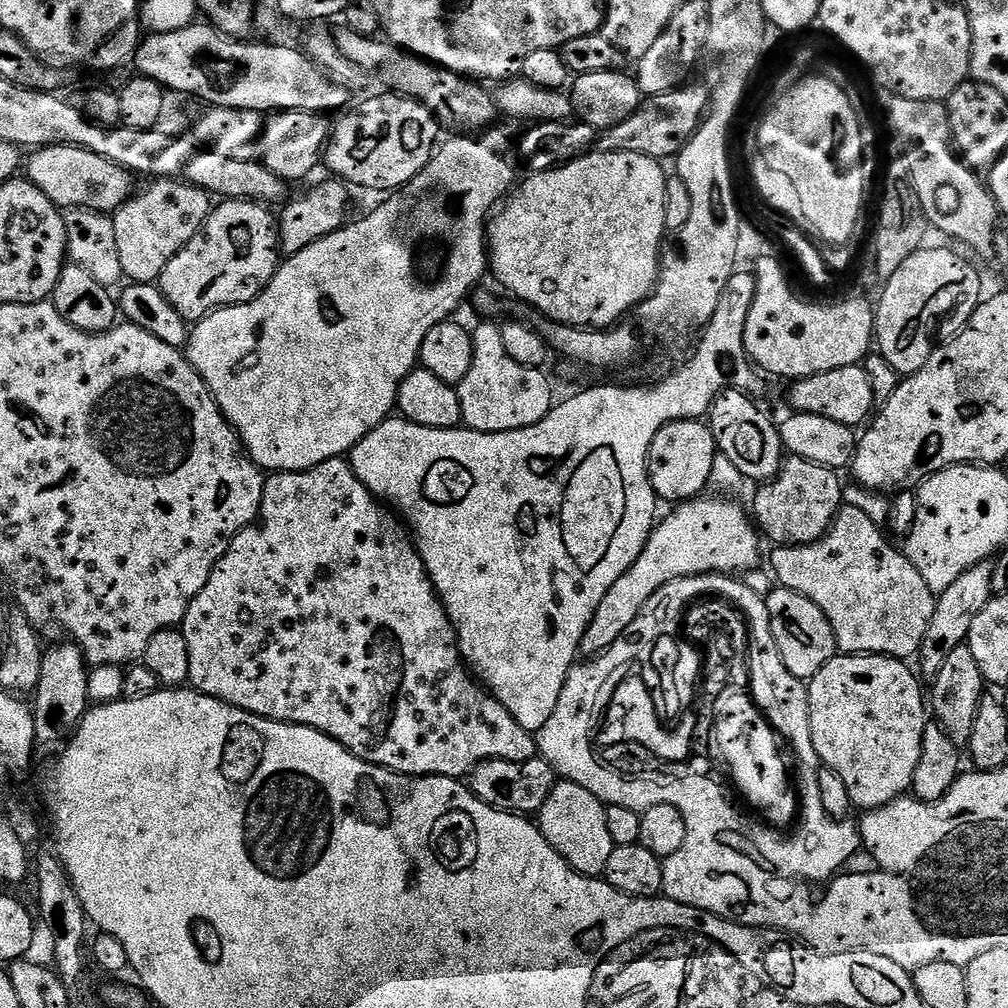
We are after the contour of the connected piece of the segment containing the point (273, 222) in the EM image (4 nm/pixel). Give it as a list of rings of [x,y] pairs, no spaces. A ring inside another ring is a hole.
[[[224,200],[217,203],[209,212],[206,222],[190,238],[190,242],[170,262],[166,262],[166,270],[162,270],[158,287],[178,310],[178,314],[186,322],[195,322],[215,312],[217,308],[229,308],[231,304],[248,304],[274,278],[282,253],[278,247],[278,220],[272,216],[265,205],[255,200]]]

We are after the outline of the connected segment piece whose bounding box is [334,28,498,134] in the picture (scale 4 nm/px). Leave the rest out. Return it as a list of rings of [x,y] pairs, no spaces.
[[[344,28],[340,33],[335,33],[334,39],[340,53],[361,73],[369,72],[388,87],[385,89],[424,104],[435,114],[441,129],[448,131],[449,128],[449,133],[479,133],[487,129],[495,121],[492,119],[498,116],[493,93],[489,90],[487,92],[484,89],[487,87],[475,79],[413,56],[384,38],[371,40],[360,32]]]

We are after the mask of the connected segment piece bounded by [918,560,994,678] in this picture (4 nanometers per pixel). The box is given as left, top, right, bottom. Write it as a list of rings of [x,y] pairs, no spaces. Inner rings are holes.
[[[984,561],[978,566],[966,570],[961,577],[956,578],[943,592],[937,595],[934,608],[934,615],[930,618],[930,626],[926,630],[926,638],[918,653],[920,660],[919,671],[926,678],[934,678],[942,668],[942,663],[946,662],[947,655],[967,641],[971,623],[978,616],[986,602],[991,600],[993,578],[993,563]],[[928,676],[928,677],[927,677]]]

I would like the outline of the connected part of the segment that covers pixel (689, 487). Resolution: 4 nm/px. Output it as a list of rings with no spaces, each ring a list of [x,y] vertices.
[[[700,420],[670,422],[658,430],[648,451],[648,477],[661,501],[683,502],[697,499],[709,487],[710,470],[718,452],[714,434],[707,423]]]

